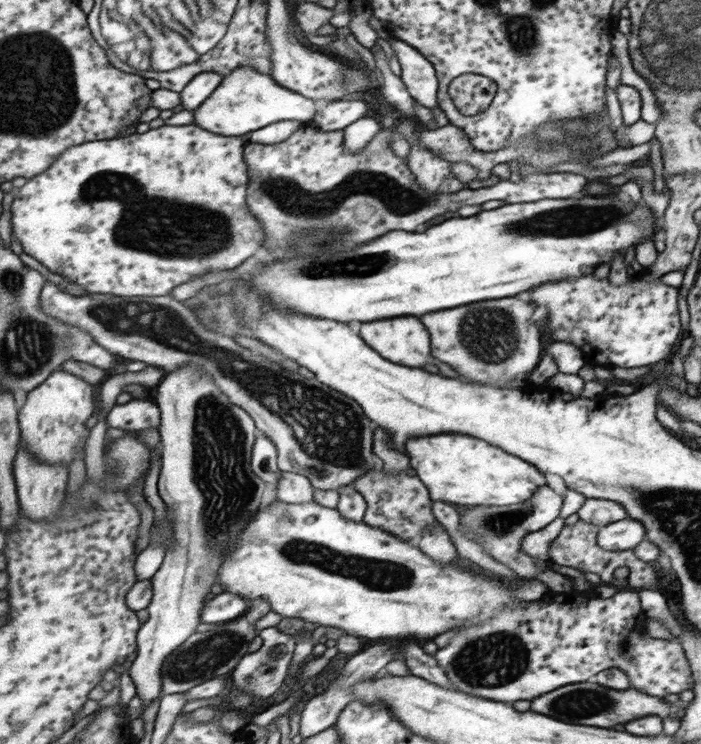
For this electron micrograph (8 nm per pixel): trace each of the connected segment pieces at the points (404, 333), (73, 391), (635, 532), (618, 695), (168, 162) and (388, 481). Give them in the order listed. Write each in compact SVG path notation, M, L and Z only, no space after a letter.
M391 318L379 322L361 324L361 338L391 362L421 369L425 364L435 362L429 354L429 336L417 318Z
M63 369L57 370L49 376L48 380L35 390L27 394L27 401L20 409L20 428L22 432L22 442L31 451L31 454L41 463L47 465L67 465L73 464L75 458L85 458L85 446L91 436L91 430L87 422L95 416L97 412L97 398L95 398L95 386L85 382L82 378L74 376Z
M625 518L599 528L596 542L606 551L633 550L643 540L643 526L635 520Z
M587 680L581 684L569 684L561 686L561 690L553 690L549 694L541 694L541 698L530 700L530 710L537 714L549 714L549 718L561 718L561 722L577 722L585 726L597 726L597 728L609 728L613 724L623 724L633 719L657 715L659 718L676 718L677 722L683 717L685 704L681 702L667 703L663 698L653 698L653 695L645 692L637 692L635 688L629 690L611 690L603 688L595 681Z
M192 123L189 125L180 126L163 125L158 127L157 130L149 130L149 132L145 133L139 134L135 132L127 136L117 137L113 140L107 139L102 141L93 141L81 144L79 146L73 146L71 149L65 150L65 152L61 154L55 162L53 162L49 170L45 171L44 173L39 173L37 176L28 179L28 181L21 188L19 188L19 192L14 194L13 203L11 205L11 234L13 234L15 239L21 244L23 252L33 257L49 271L57 273L63 276L63 278L67 278L67 282L59 284L59 287L61 287L63 291L67 291L68 282L75 282L79 284L86 293L113 294L120 297L156 297L161 295L169 295L173 288L177 288L177 286L181 286L181 284L189 282L189 280L192 280L194 277L199 277L202 274L207 274L207 272L215 272L218 270L233 270L233 268L241 266L241 264L243 264L247 258L251 257L254 252L257 252L259 248L264 246L264 241L267 237L267 235L264 233L264 227L261 226L259 221L257 221L256 215L253 215L249 210L247 198L249 186L249 165L248 162L245 161L244 157L246 145L247 142L245 142L245 138L243 138L242 135L221 136L221 134L209 132L209 130L205 130L205 128L201 128L201 126L197 126Z
M381 468L369 470L352 483L354 490L365 500L365 512L362 522L368 526L388 531L405 541L417 541L428 530L428 526L439 526L431 513L431 497L428 488L417 476L411 476L411 470L403 470L396 474L386 474Z

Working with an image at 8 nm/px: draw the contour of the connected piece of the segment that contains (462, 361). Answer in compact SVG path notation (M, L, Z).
M501 298L497 302L473 302L437 314L423 314L421 322L425 322L429 334L433 334L433 356L437 360L445 362L471 382L500 387L509 384L517 374L533 370L541 358L539 330L529 322L531 312L531 304L515 298Z

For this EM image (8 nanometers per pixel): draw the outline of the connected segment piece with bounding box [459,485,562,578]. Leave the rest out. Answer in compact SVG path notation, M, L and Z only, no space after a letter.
M544 485L536 491L528 502L505 506L470 506L459 515L460 526L467 531L467 539L475 541L495 562L507 566L519 578L535 577L545 568L537 565L535 558L521 549L521 538L545 528L549 522L558 518L562 500L551 488Z

